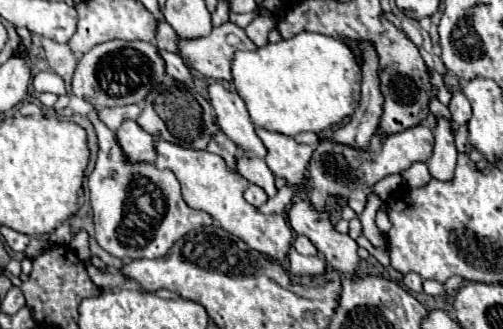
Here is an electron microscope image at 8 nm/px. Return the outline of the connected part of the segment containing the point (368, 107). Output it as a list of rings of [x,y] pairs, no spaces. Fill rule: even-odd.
[[[370,41],[358,43],[362,53],[362,101],[360,107],[350,117],[348,125],[338,127],[332,133],[332,139],[338,143],[354,145],[354,147],[368,147],[372,135],[382,117],[382,87],[380,87],[380,63],[378,53]]]

